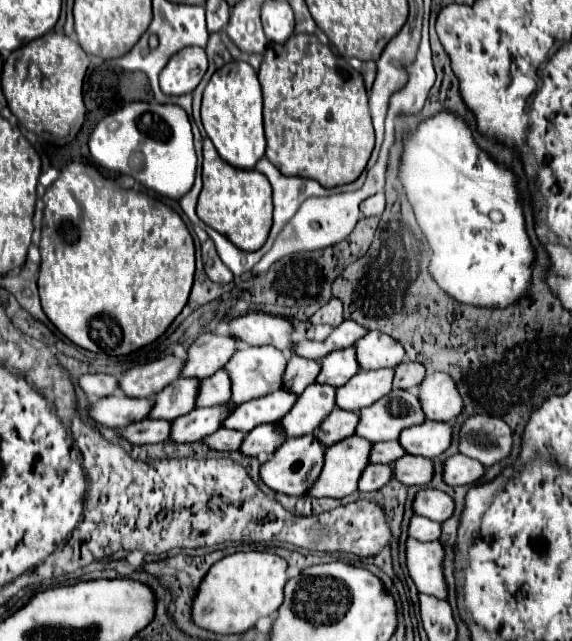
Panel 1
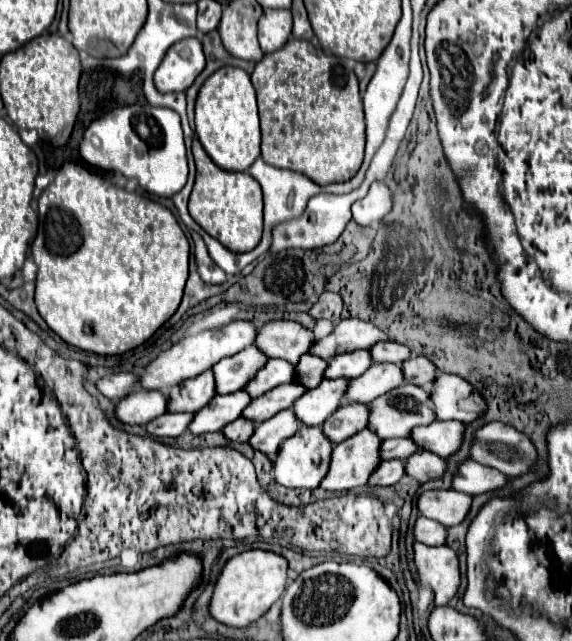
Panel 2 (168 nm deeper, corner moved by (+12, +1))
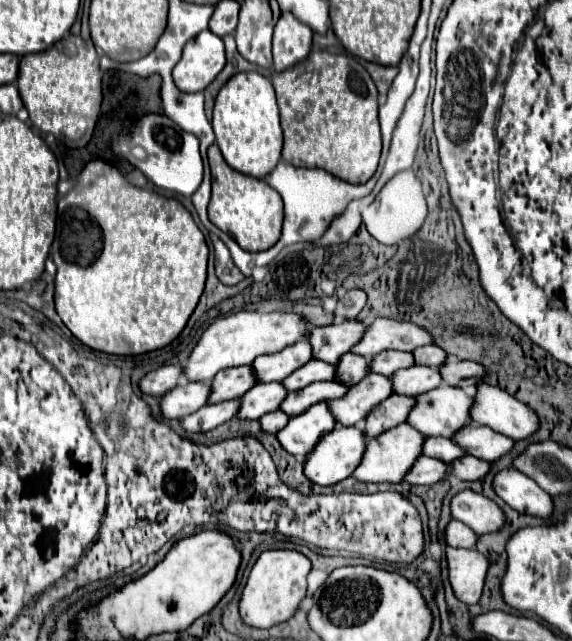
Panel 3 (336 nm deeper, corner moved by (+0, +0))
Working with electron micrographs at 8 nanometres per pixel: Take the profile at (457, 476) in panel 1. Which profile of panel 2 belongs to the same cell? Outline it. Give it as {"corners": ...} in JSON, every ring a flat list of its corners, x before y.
{"corners":[[466,460,464,464,460,464,460,468,454,476,452,488,460,490,460,492,466,492,470,496,476,496,476,494,486,494,486,492,500,490,506,484,508,484,508,476,504,476,500,470,482,466,474,460]]}

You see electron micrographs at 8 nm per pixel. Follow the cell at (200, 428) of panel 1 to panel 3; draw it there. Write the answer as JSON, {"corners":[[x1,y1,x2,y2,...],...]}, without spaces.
{"corners":[[258,383,256,387,252,387,252,391,240,397,240,411,236,415,240,419,254,421,264,413,276,411,284,397,286,389,282,387,282,383]]}

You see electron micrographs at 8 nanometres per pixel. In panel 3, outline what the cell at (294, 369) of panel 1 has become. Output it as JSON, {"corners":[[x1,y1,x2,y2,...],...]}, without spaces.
{"corners":[[348,353,336,365,336,381,346,383,346,387,358,383,366,375,368,375,368,361,364,357,360,357,360,355]]}

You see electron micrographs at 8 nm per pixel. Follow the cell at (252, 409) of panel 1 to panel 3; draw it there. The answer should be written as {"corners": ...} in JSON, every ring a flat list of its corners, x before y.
{"corners":[[320,381,320,383,312,383,300,391,292,391,286,395,284,403,280,403,280,411,284,411,286,415,300,415,304,413,308,407,312,407,314,403,326,401,326,399,336,399,342,397,346,393,346,387,338,381]]}

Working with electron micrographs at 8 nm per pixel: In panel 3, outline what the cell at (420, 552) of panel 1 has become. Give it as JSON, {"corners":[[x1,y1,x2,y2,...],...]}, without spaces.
{"corners":[[446,547,448,579,458,601,472,605,482,595,482,585,488,569,488,559,476,549]]}

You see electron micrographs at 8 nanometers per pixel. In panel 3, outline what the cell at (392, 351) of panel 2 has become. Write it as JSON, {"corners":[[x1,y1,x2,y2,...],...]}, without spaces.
{"corners":[[436,345,418,347,416,351,412,351,412,355,414,355,414,363,428,365,428,367,440,367,446,361,446,353]]}

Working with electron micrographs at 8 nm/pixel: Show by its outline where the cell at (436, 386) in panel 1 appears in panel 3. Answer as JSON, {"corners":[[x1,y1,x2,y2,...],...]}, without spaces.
{"corners":[[484,381,476,385,474,403,470,407,470,419,510,439,524,439,538,427,538,417,530,407,508,395,504,389,488,385]]}

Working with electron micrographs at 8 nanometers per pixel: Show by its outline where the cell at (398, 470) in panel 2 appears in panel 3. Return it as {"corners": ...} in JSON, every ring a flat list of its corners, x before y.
{"corners":[[422,457,416,461,416,465,412,465,412,471,408,471,408,475,404,475,402,481,410,485,432,485,444,479,446,475,448,475,448,465,444,461]]}

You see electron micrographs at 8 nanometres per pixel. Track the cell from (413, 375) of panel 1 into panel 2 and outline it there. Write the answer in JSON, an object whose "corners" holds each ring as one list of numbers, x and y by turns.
{"corners":[[416,356,416,358,410,358,408,362,404,362,404,376,406,376,406,382,428,388,436,380,436,366,428,358]]}

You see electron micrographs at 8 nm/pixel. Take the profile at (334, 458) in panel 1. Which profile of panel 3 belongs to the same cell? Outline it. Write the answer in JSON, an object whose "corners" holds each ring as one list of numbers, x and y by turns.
{"corners":[[402,423,400,427,394,427,392,431,384,431,384,435,378,435,378,437,368,441,368,447,366,447,366,451,362,455,360,467,356,467,352,477,356,481,362,481,362,483,382,483,382,481,400,483,404,473,420,457,424,439,426,437,422,433,418,433,416,429,412,429,408,423]]}

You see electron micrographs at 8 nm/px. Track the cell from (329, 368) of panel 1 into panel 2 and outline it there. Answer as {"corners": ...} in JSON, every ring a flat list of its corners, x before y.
{"corners":[[354,350,348,354,338,354,328,362,326,378,358,378,372,366,372,356,368,350]]}

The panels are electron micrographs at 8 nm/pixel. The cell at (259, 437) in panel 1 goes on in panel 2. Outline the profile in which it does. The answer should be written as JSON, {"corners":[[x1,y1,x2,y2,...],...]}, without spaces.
{"corners":[[292,408,288,410,282,410,280,414,268,418,266,422,262,422,258,428,256,428,256,434,250,438,250,444,264,452,266,456,276,456,278,450,280,450,280,444,294,436,296,430,300,426,300,420,296,418,296,414,292,412]]}

